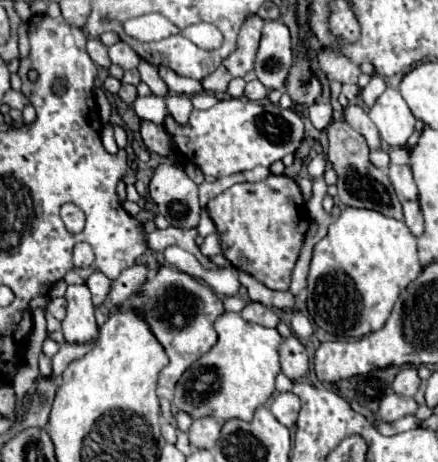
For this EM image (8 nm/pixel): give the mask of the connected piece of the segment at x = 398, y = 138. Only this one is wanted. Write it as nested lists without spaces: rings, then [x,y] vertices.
[[[387,88],[377,98],[369,108],[369,118],[375,122],[381,140],[391,148],[407,146],[409,136],[415,132],[415,116],[395,88]]]

